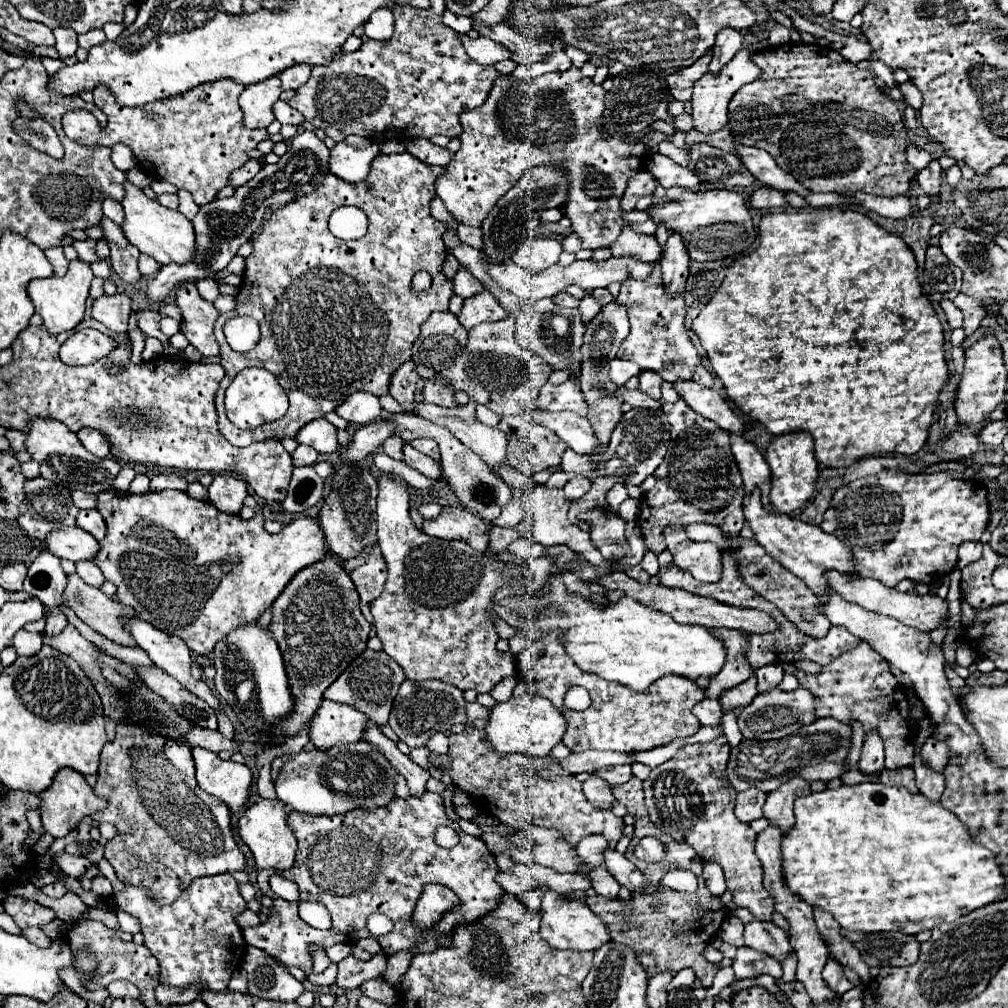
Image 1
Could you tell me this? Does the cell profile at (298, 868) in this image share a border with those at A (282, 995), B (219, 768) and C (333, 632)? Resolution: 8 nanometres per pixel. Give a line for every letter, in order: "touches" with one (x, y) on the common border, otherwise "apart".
A: touches (260, 949)
B: apart
C: apart

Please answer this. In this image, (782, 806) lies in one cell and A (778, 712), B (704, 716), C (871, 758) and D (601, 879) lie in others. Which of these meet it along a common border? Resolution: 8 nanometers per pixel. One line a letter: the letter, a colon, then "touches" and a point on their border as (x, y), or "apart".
A: apart
B: apart
C: apart
D: apart

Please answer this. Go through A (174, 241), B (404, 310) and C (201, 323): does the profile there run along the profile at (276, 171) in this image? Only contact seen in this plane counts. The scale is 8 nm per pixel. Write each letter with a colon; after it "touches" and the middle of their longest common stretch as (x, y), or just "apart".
A: touches (194, 253)
B: touches (303, 196)
C: touches (182, 282)

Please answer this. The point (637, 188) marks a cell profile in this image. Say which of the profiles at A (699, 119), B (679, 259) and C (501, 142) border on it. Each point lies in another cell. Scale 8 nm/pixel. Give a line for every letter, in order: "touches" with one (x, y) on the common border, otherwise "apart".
A: apart
B: apart
C: touches (625, 188)

